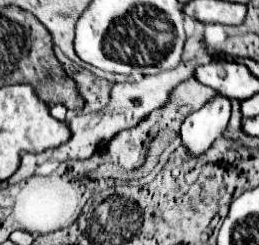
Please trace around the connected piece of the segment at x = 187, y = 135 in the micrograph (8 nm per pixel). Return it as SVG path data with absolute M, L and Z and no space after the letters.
M216 96L198 112L186 116L180 126L182 144L190 156L202 156L208 146L226 130L230 120L230 98Z

